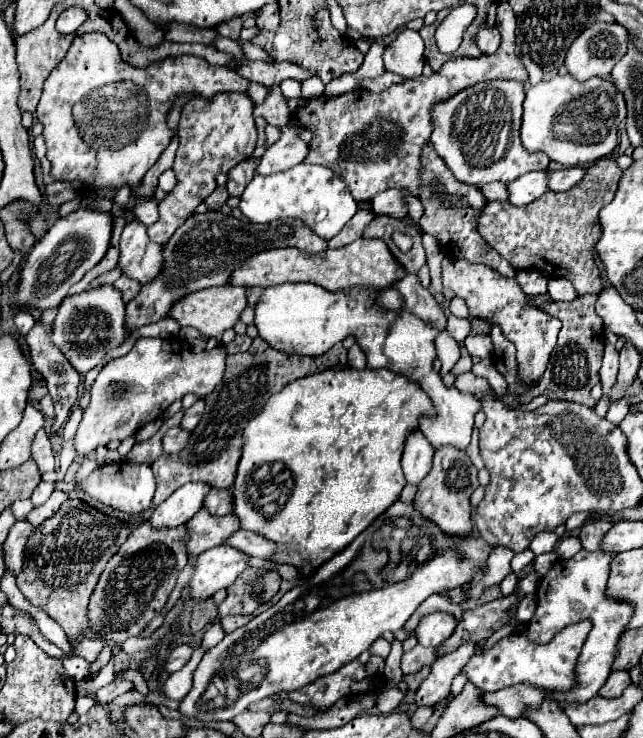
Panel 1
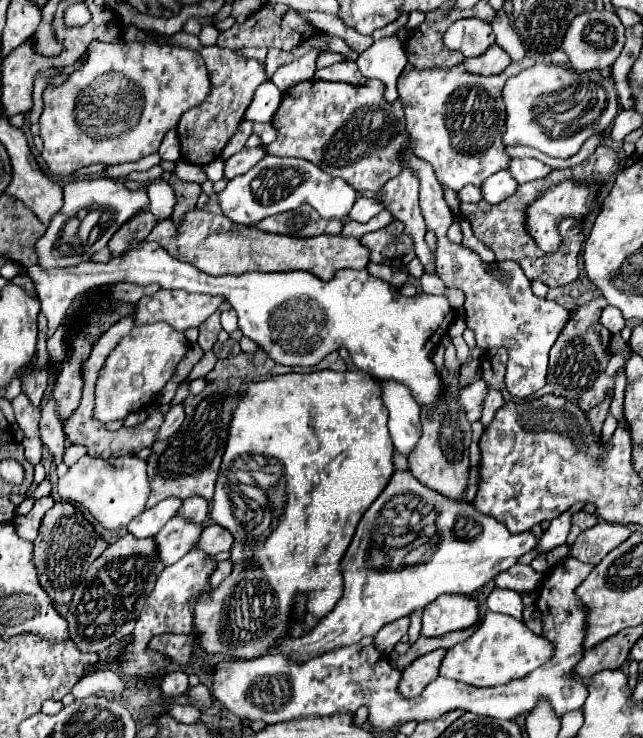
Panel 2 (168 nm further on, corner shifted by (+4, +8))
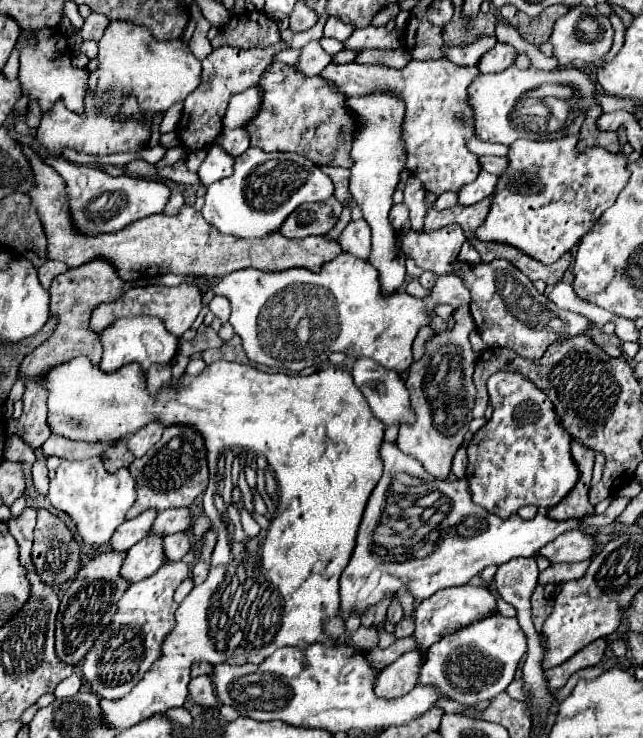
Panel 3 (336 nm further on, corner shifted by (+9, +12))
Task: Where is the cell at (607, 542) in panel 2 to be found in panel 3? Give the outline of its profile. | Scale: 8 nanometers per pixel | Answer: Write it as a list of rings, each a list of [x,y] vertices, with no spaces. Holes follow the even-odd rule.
[[[580,530],[566,532],[566,534],[558,536],[558,540],[550,542],[546,548],[542,548],[542,552],[538,552],[538,554],[548,558],[550,564],[582,562],[582,560],[588,560],[594,556],[594,536],[586,536]]]

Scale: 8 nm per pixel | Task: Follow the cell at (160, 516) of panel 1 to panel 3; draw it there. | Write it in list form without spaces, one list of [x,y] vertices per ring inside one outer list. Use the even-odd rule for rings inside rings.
[[[146,510],[146,512],[142,512],[142,516],[136,516],[136,518],[132,518],[132,520],[122,522],[122,524],[116,528],[114,536],[110,538],[112,550],[126,552],[126,550],[130,550],[136,542],[140,542],[142,538],[146,538],[146,536],[148,536],[148,530],[150,530],[150,526],[152,526],[152,522],[154,522],[154,518],[156,518],[156,510],[152,510],[152,512]]]

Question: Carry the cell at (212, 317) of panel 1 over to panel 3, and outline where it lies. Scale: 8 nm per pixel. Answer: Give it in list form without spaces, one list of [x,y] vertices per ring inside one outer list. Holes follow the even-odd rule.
[[[182,284],[176,288],[168,288],[168,286],[146,286],[146,288],[132,288],[128,292],[124,292],[120,296],[120,300],[116,302],[108,302],[108,304],[98,304],[94,308],[94,314],[90,316],[90,330],[94,334],[100,334],[102,330],[106,330],[110,324],[114,324],[114,320],[118,318],[134,318],[134,316],[156,316],[166,324],[166,330],[172,332],[174,336],[182,336],[190,324],[196,320],[198,312],[202,310],[202,294],[198,292],[198,288]]]

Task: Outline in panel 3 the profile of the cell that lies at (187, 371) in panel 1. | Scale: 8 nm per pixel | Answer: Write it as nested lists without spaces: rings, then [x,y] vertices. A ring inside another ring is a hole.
[[[152,316],[116,320],[110,328],[106,328],[102,332],[100,340],[104,346],[104,356],[102,356],[100,368],[104,372],[116,372],[118,368],[122,368],[124,364],[130,364],[130,362],[138,362],[138,364],[142,364],[144,370],[148,370],[148,366],[154,362],[158,362],[158,364],[172,362],[172,358],[176,354],[176,336],[172,336],[164,328],[162,320],[152,318]]]

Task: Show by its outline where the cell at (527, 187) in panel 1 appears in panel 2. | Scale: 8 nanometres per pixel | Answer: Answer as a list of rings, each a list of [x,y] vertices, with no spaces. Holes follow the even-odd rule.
[[[495,172],[495,176],[489,176],[481,190],[483,190],[483,196],[489,204],[497,204],[499,200],[507,200],[507,196],[511,196],[511,192],[515,192],[515,186],[519,186],[519,182],[507,172]]]

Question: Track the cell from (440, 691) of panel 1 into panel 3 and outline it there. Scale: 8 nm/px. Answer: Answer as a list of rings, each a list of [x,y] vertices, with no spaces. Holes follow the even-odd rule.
[[[418,650],[406,652],[378,674],[378,680],[374,684],[374,694],[378,698],[404,696],[416,686],[418,672],[420,672],[420,652]]]

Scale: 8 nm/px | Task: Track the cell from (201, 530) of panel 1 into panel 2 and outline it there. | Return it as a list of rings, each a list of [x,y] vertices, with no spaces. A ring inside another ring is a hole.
[[[173,516],[155,536],[157,550],[165,566],[175,564],[179,558],[191,552],[197,546],[201,532],[203,524],[189,524],[189,520],[183,520],[183,516]]]

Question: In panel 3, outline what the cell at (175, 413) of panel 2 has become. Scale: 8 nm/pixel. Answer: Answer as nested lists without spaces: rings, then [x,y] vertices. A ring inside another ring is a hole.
[[[148,424],[146,428],[138,430],[134,436],[126,440],[128,450],[134,454],[134,458],[142,458],[162,436],[162,426],[160,424]]]

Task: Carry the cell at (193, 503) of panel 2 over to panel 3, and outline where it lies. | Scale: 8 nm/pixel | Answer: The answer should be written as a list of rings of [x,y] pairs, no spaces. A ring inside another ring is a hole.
[[[174,508],[174,510],[166,510],[160,512],[150,528],[150,534],[160,534],[160,536],[168,536],[174,532],[184,532],[186,528],[190,528],[192,520],[190,520],[190,510],[188,508]]]

